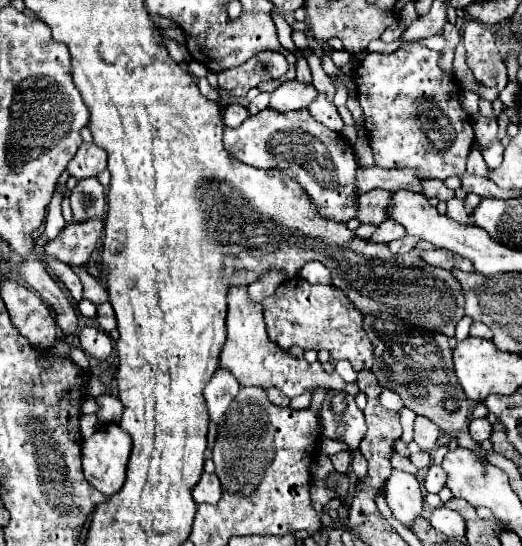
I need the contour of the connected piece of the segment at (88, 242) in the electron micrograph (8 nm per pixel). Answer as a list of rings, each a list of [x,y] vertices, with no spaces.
[[[104,218],[66,224],[60,236],[44,246],[44,252],[68,266],[86,266],[102,240],[102,232]]]

